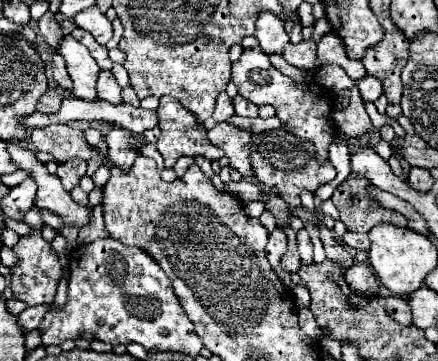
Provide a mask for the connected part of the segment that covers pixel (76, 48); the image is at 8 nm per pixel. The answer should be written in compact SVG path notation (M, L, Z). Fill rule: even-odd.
M65 36L65 40L57 50L65 56L67 72L73 80L73 96L87 102L99 100L95 86L97 86L97 76L101 68L91 58L89 50L77 40L73 40L73 36Z

